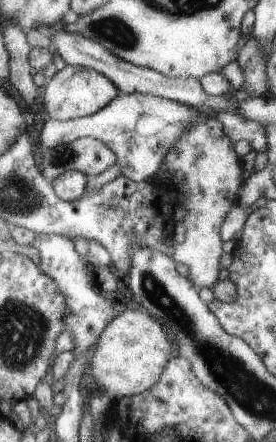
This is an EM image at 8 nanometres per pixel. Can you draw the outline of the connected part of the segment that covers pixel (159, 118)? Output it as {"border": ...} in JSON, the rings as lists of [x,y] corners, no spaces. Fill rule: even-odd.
{"border":[[[121,93],[116,99],[95,114],[72,120],[59,121],[48,119],[38,128],[36,134],[37,150],[39,154],[47,154],[49,150],[57,148],[59,144],[68,144],[80,137],[91,137],[101,140],[119,158],[117,166],[121,175],[132,182],[142,182],[157,173],[167,150],[177,142],[177,138],[189,128],[191,120],[195,118],[209,118],[207,114],[199,112],[195,106],[187,106],[181,102],[158,98],[151,94]]]}

